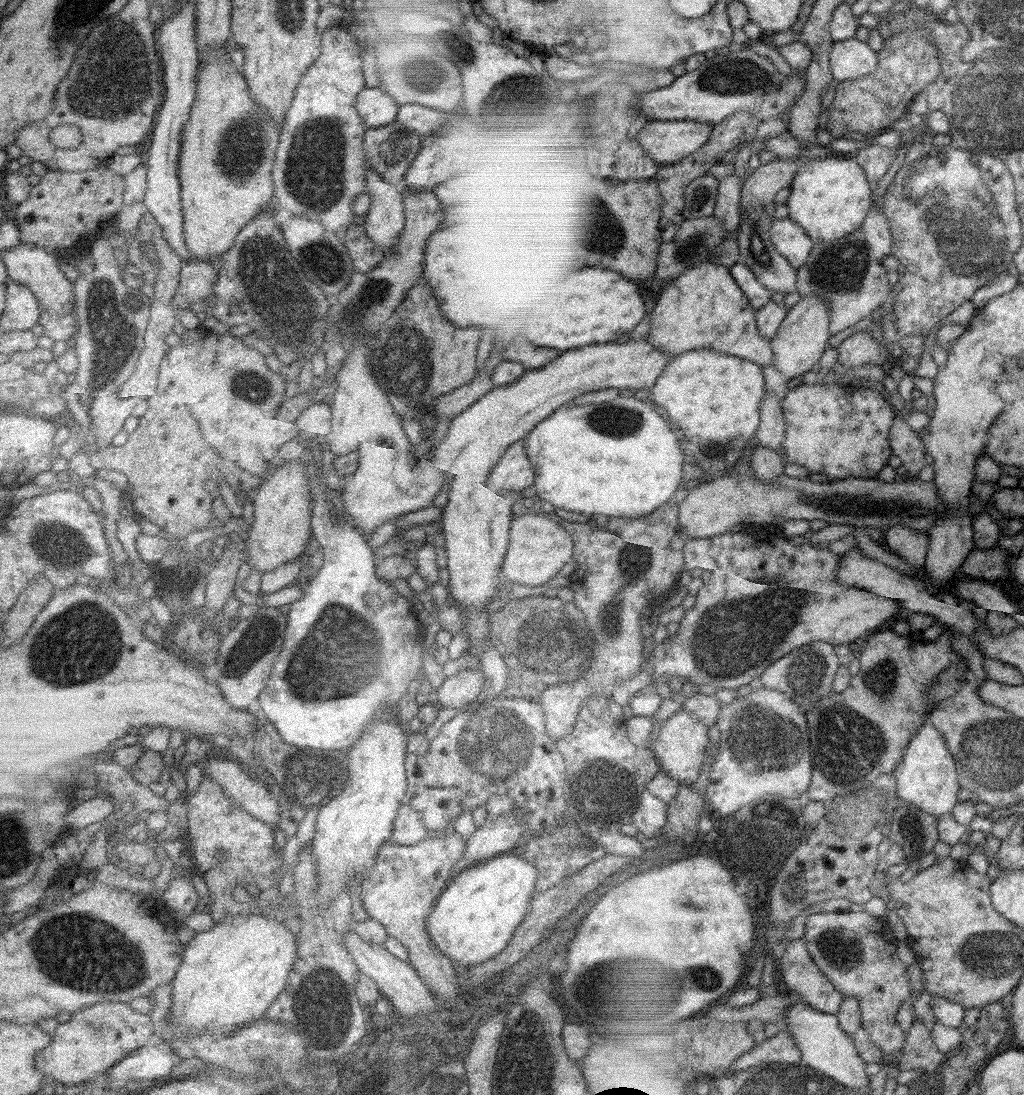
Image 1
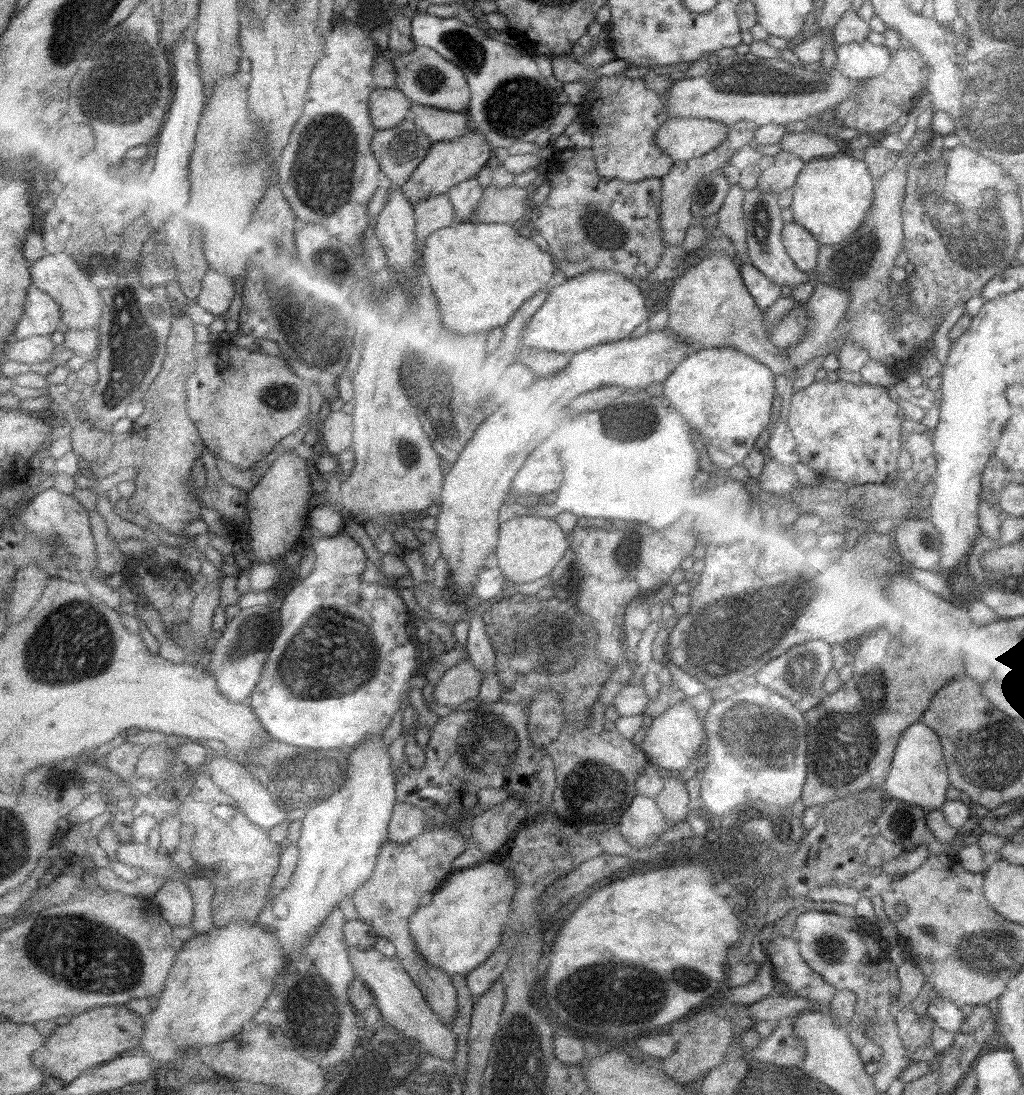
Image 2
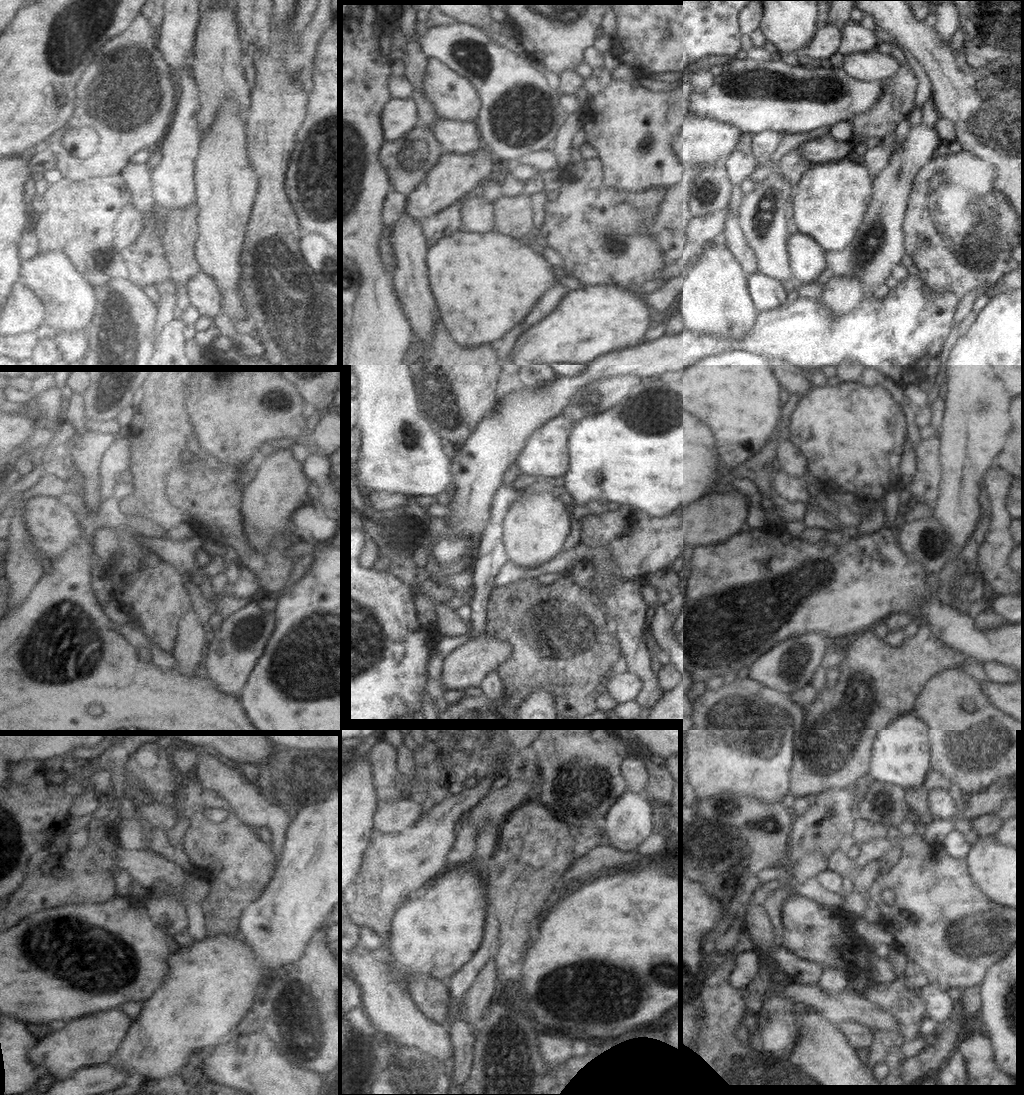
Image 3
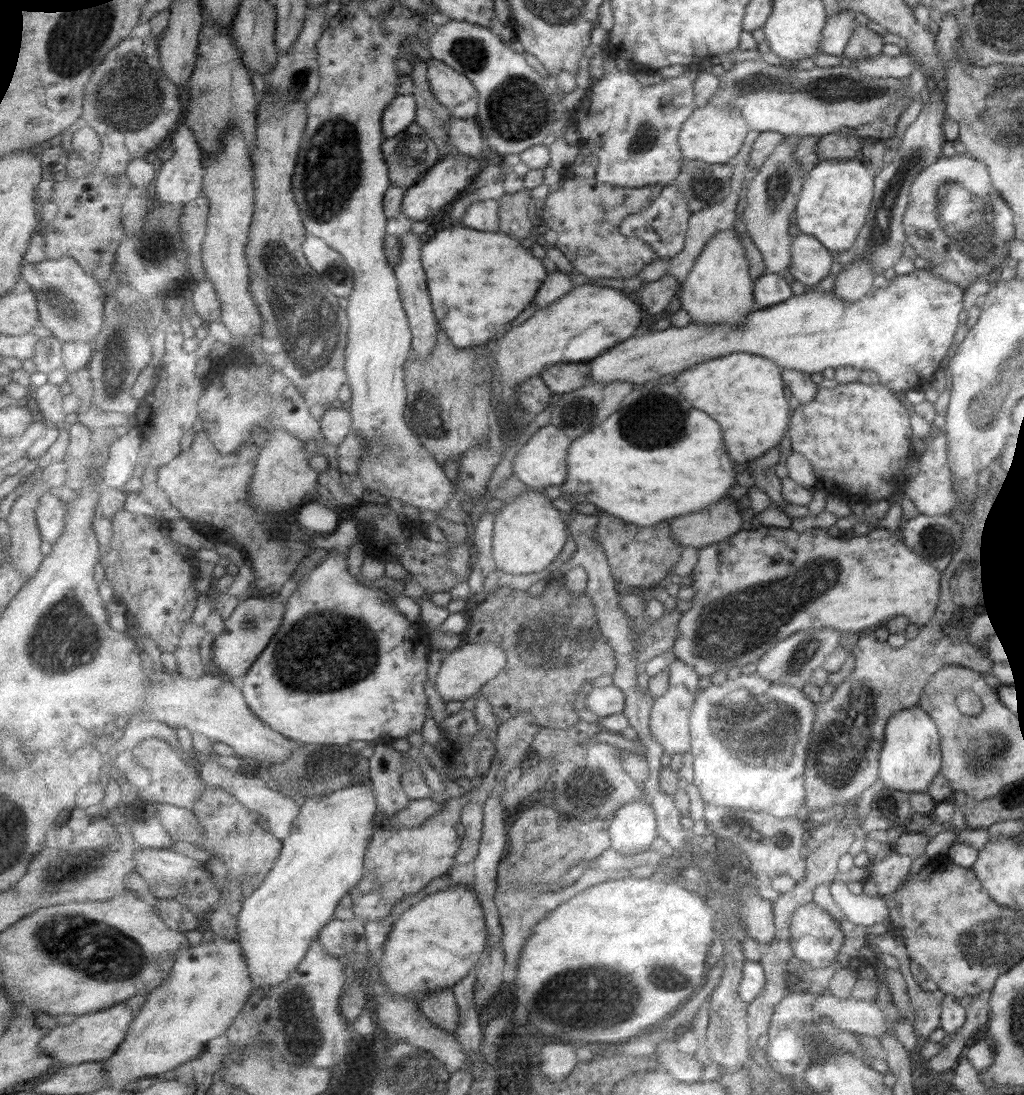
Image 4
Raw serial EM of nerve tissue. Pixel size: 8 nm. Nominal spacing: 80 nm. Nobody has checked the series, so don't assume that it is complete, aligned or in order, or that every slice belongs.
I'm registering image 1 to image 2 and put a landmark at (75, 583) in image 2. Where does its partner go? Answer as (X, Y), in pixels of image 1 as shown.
(83, 583)

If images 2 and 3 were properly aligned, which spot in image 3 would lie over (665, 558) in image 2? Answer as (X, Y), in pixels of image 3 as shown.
(667, 543)

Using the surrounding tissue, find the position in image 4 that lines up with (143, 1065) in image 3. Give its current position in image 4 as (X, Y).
(146, 1059)

